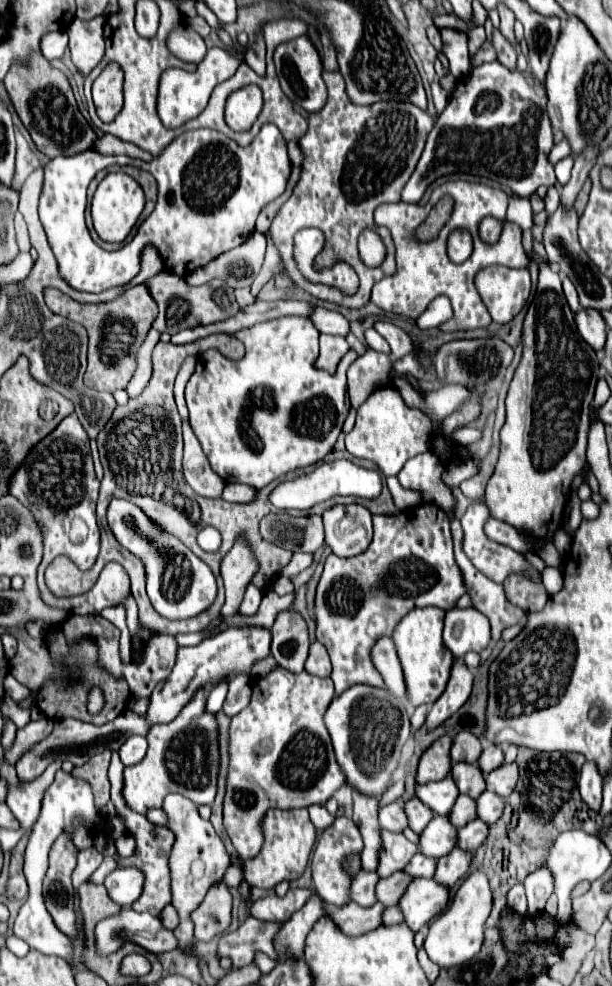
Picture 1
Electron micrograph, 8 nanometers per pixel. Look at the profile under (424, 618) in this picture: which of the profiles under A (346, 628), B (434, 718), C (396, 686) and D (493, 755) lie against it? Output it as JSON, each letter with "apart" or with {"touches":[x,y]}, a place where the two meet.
{"A":{"touches":[414,608]},"B":{"touches":[445,683]},"C":{"touches":[401,667]},"D":"apart"}

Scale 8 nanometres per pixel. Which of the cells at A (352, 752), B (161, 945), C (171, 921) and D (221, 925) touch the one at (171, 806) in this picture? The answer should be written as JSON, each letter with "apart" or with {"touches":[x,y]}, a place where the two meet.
{"A":"apart","B":{"touches":[175,938]},"C":{"touches":[177,914]},"D":{"touches":[196,908]}}

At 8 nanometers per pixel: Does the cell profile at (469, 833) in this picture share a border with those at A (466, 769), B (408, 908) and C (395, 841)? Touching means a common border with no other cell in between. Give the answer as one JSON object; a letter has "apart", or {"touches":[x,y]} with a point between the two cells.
{"A":"apart","B":"apart","C":"apart"}

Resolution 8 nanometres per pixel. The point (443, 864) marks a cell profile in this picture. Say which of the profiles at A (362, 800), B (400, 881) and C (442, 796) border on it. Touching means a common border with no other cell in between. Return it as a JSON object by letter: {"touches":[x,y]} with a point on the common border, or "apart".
{"A":"apart","B":"apart","C":"apart"}

